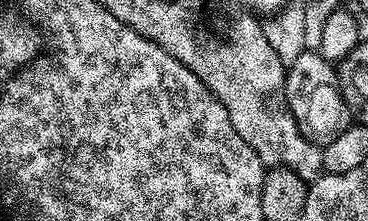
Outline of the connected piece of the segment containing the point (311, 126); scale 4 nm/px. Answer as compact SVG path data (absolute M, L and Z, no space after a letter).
M319 50L304 51L286 68L284 98L286 107L292 111L298 122L298 130L302 130L304 137L313 140L315 144L329 144L349 126L348 107L340 93L337 69Z

